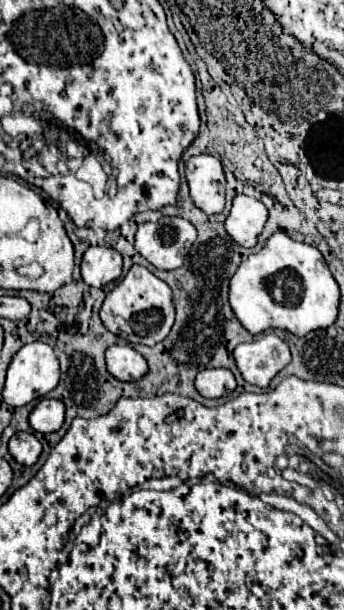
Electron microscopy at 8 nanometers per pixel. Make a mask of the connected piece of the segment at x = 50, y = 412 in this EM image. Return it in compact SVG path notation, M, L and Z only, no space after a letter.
M41 399L29 415L29 425L39 433L53 433L63 425L65 405L59 399Z

